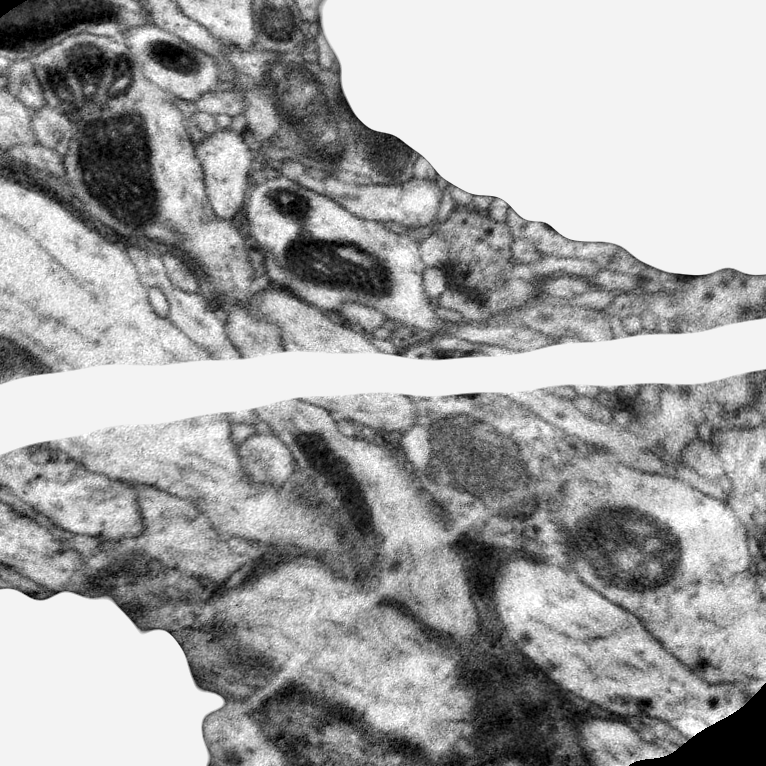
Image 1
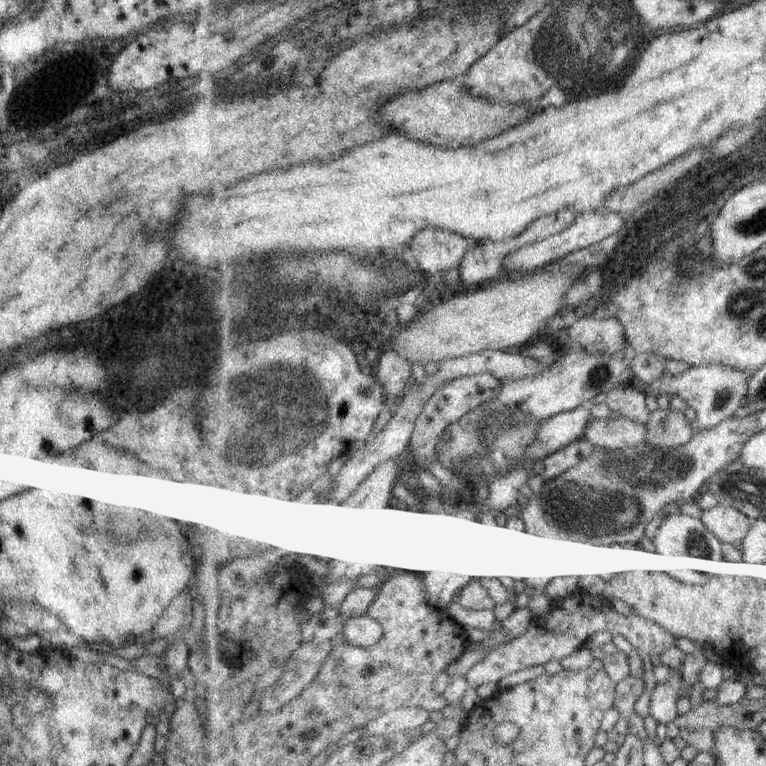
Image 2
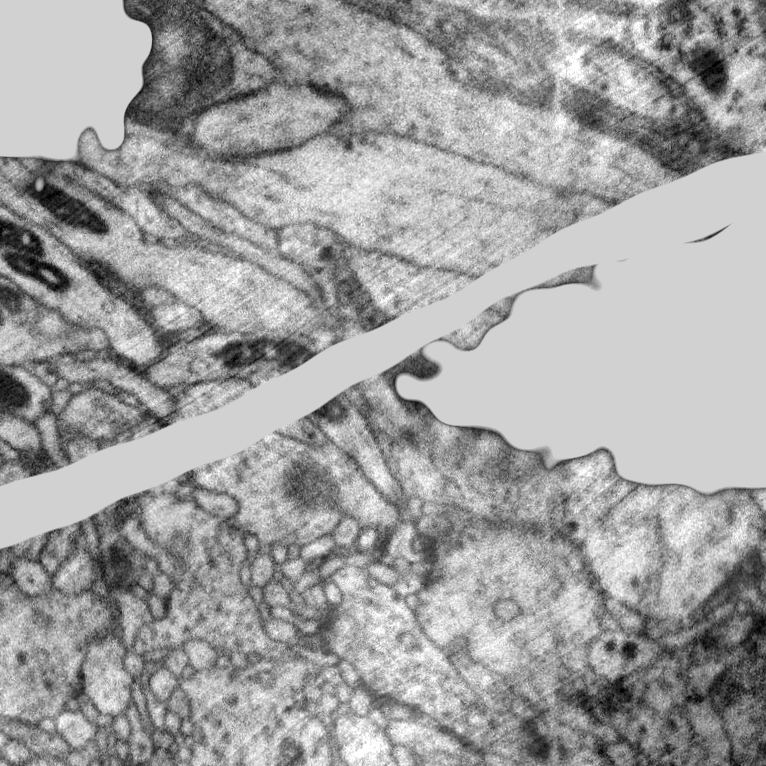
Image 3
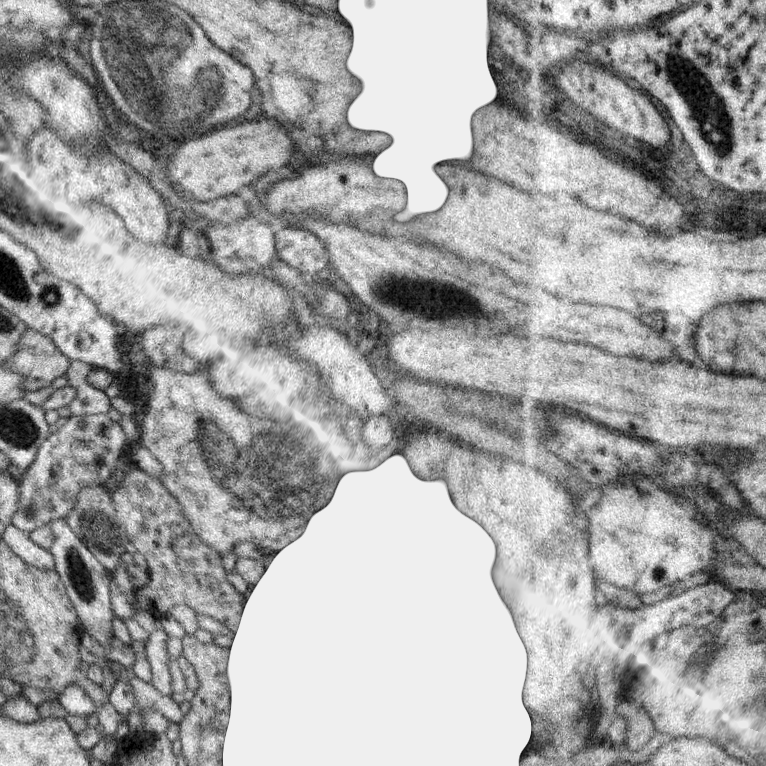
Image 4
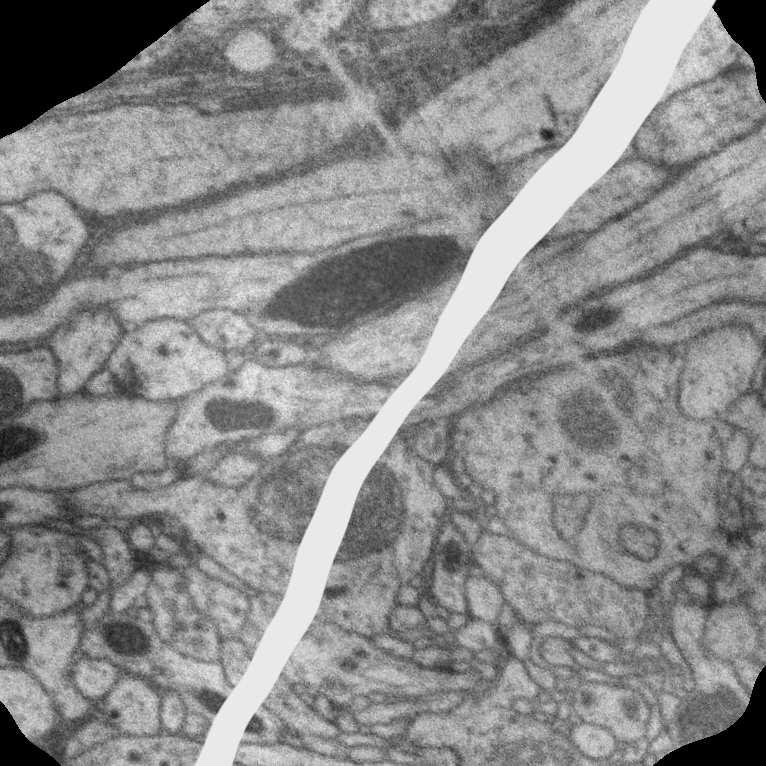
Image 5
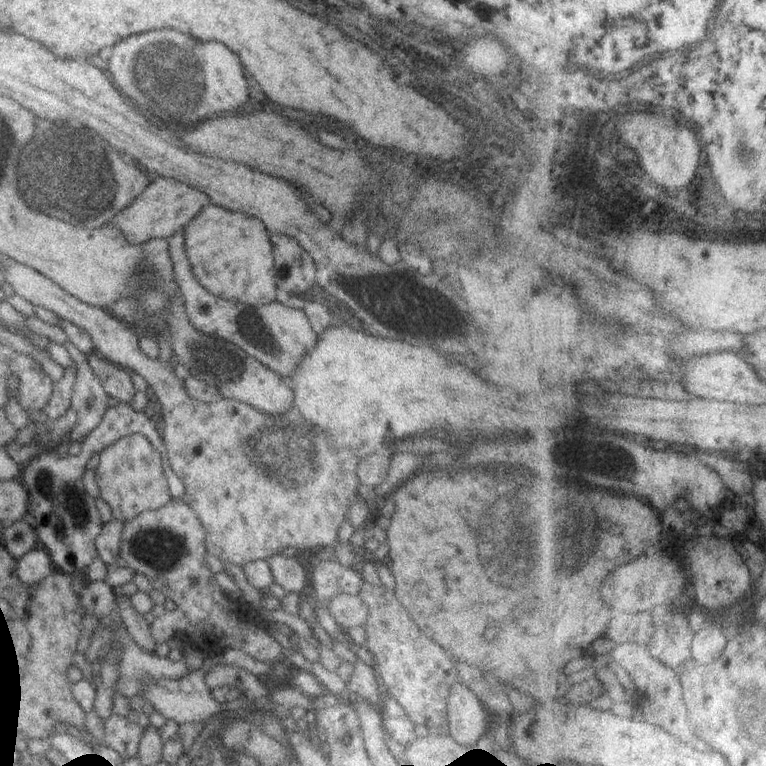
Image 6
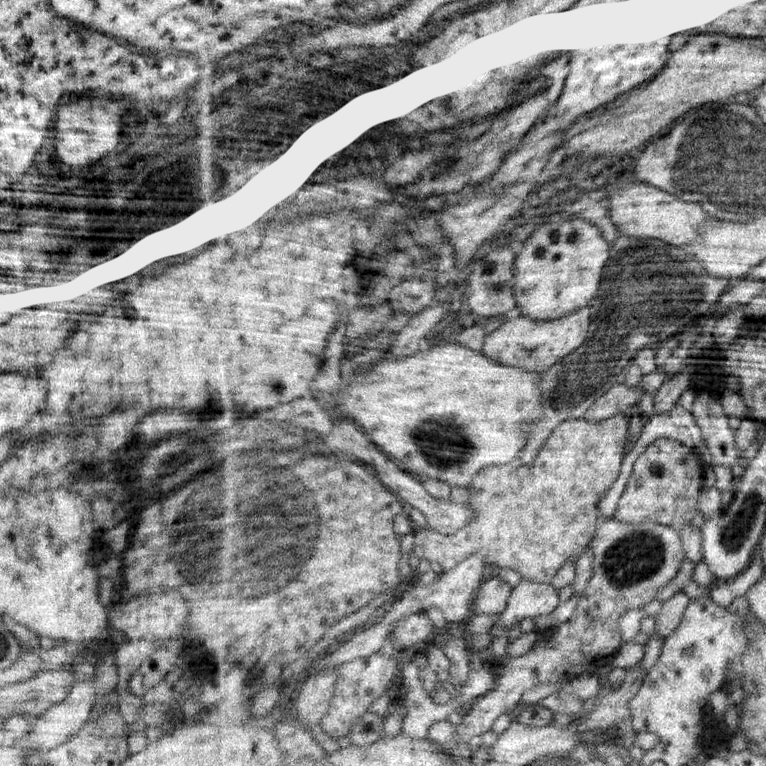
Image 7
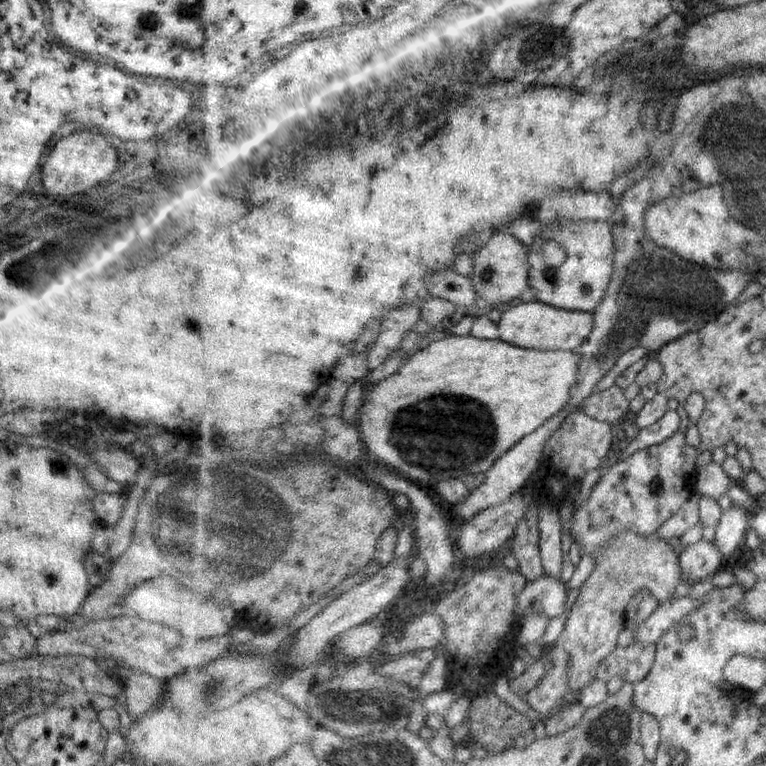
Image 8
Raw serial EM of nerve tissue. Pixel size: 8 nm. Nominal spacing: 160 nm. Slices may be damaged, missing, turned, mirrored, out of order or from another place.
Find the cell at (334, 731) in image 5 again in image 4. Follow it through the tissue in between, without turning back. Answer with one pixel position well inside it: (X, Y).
(96, 525)

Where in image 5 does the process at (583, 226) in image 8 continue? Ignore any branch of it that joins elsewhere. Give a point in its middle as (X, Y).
(161, 360)

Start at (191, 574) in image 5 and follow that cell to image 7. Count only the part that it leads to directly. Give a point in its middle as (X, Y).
(666, 481)

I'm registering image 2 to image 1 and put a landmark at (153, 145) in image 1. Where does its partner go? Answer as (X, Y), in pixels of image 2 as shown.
(683, 306)

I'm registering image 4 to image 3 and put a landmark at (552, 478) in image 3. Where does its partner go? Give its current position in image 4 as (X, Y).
(533, 429)

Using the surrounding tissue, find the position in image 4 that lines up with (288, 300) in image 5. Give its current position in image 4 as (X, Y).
(358, 264)

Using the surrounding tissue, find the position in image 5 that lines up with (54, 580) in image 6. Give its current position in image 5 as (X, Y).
(242, 753)

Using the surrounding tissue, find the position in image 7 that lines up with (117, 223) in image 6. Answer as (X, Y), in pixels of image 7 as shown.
(661, 217)

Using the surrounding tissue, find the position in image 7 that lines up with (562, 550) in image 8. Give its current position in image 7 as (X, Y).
(570, 562)

